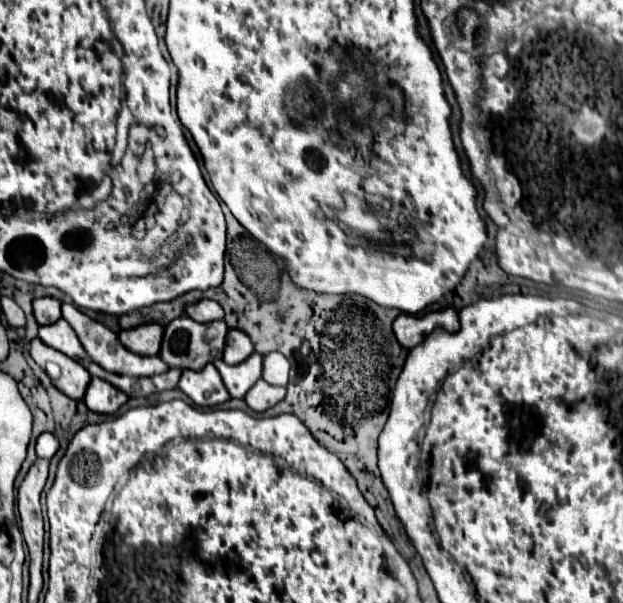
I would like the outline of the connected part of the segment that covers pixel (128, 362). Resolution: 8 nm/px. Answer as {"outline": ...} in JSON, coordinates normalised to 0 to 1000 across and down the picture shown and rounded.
{"outline":[[[101,502],[98,512],[101,512],[101,529],[120,546],[120,552],[124,552],[130,572],[136,575],[140,589],[143,589],[152,602],[159,602],[165,612],[181,615],[181,619],[191,619],[191,622],[210,622],[210,625],[252,622],[252,619],[265,619],[265,615],[271,612],[262,599],[255,599],[255,589],[249,589],[249,592],[236,592],[236,589],[220,589],[220,585],[201,579],[201,575],[191,569],[191,559],[188,559],[185,549],[178,549],[178,546],[169,542],[165,536],[159,536],[159,532],[140,526],[140,522],[130,519],[120,506],[114,506],[114,502]]]}

